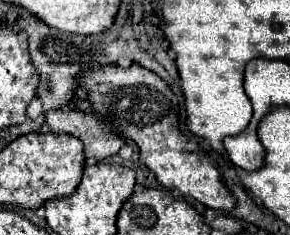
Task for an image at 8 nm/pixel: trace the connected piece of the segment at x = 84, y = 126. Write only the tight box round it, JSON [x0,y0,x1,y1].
[46,109,124,161]

